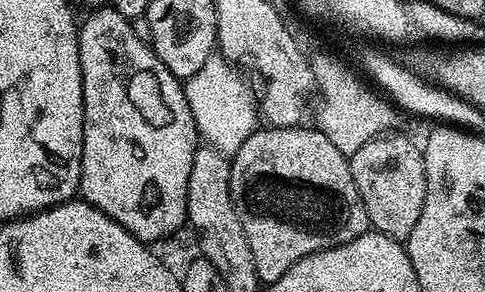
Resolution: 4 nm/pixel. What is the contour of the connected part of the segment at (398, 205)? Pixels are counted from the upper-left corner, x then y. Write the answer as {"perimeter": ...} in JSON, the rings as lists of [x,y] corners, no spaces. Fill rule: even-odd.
{"perimeter":[[[386,133],[365,143],[360,150],[354,152],[349,162],[354,184],[366,208],[368,223],[374,231],[385,233],[401,242],[412,232],[417,219],[421,216],[425,200],[425,168],[422,147],[417,142],[415,144],[411,139],[397,133]]]}

